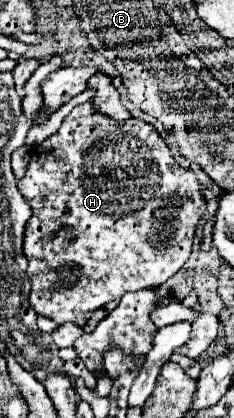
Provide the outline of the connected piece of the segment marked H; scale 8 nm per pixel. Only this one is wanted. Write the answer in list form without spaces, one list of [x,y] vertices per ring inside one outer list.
[[[93,101],[77,105],[57,133],[31,149],[31,161],[17,187],[33,211],[23,239],[31,279],[29,303],[37,315],[53,319],[57,325],[73,321],[83,327],[95,309],[121,299],[123,293],[163,285],[189,259],[197,225],[207,207],[197,175],[175,161],[171,147],[153,125],[141,119],[113,121],[95,111]]]

